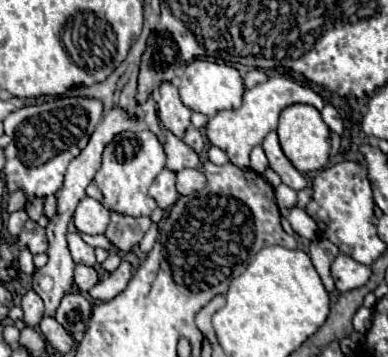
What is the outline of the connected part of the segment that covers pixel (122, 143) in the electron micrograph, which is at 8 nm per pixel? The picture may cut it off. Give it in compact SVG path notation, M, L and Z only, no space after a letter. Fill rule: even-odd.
M149 130L121 132L117 138L113 138L111 144L105 146L101 168L95 174L95 184L103 194L103 204L111 212L123 216L151 216L157 204L153 202L153 198L149 198L147 190L163 168L165 152L153 132Z

